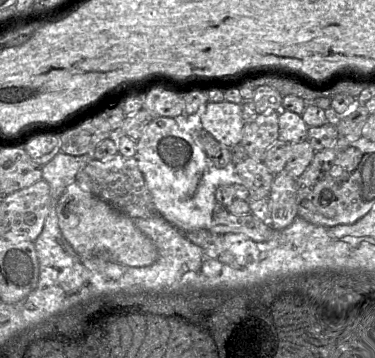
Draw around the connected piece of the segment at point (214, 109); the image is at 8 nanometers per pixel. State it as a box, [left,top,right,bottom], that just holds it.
[175,101,244,148]

